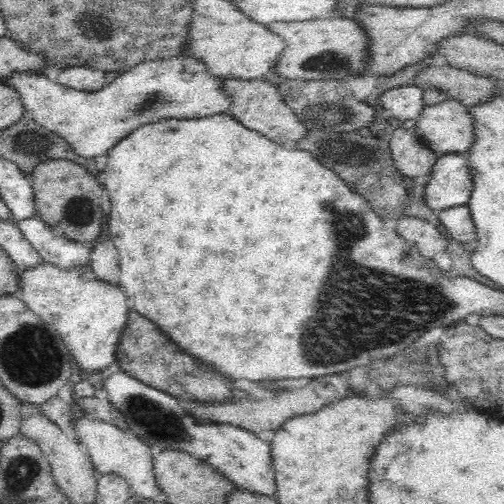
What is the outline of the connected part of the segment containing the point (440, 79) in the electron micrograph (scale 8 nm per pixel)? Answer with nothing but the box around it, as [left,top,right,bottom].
[412,64,497,107]

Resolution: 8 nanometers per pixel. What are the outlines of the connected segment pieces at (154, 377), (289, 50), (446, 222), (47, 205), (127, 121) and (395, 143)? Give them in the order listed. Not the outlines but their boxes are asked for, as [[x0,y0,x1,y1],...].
[[115,310,234,403],[266,15,368,80],[438,205,477,244],[29,159,104,243],[2,54,230,159],[389,127,437,179]]

